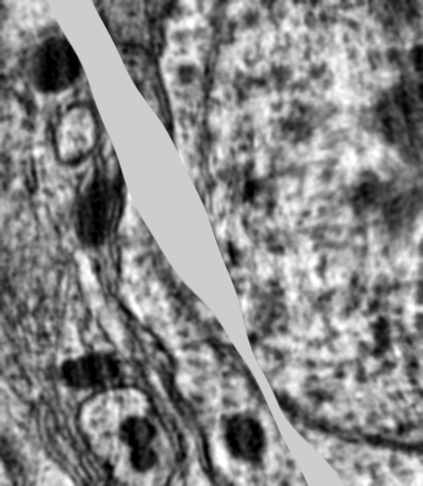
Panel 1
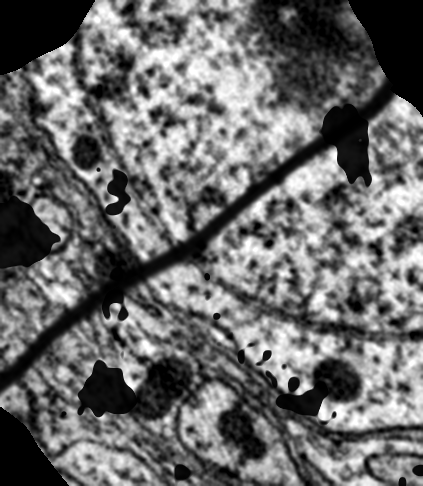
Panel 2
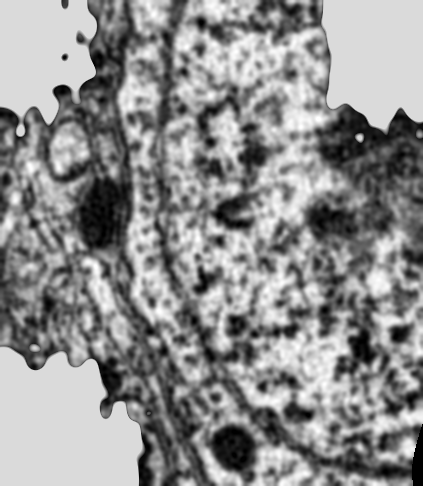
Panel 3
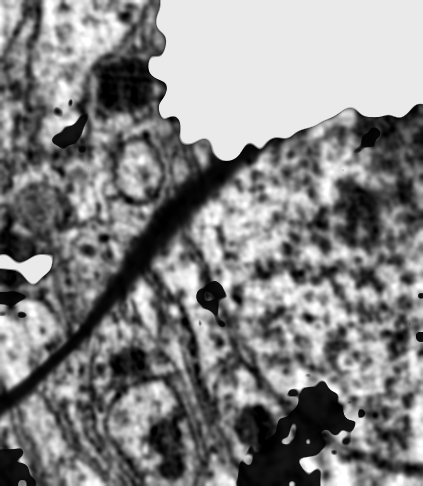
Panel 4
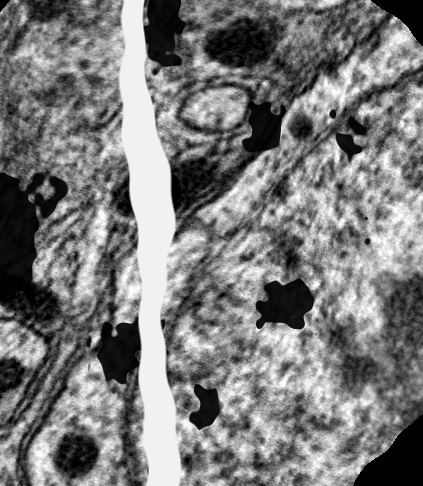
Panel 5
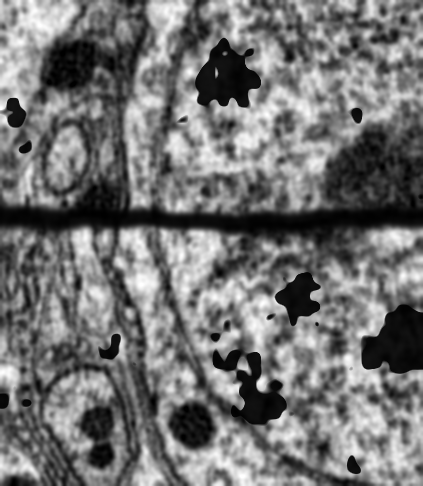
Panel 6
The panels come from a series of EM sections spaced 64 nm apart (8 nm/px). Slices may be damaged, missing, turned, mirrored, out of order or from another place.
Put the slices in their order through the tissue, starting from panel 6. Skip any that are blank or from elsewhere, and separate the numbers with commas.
6, 4, 3, 1, 5, 2

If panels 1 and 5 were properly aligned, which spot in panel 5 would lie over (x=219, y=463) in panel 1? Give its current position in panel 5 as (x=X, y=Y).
(x=36, y=452)

